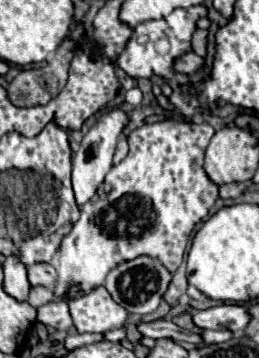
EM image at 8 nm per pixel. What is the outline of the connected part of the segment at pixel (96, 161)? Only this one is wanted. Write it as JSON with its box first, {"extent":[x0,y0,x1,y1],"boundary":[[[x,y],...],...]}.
{"extent":[72,109,128,205],"boundary":[[[110,109],[112,113],[104,113],[100,115],[100,119],[90,127],[90,131],[84,135],[80,149],[76,151],[74,159],[72,159],[72,185],[74,185],[74,193],[76,193],[76,203],[84,205],[100,187],[100,183],[104,181],[104,175],[110,171],[112,167],[112,157],[116,151],[116,141],[120,137],[120,133],[124,131],[124,127],[128,125],[128,115],[122,109]]]}

